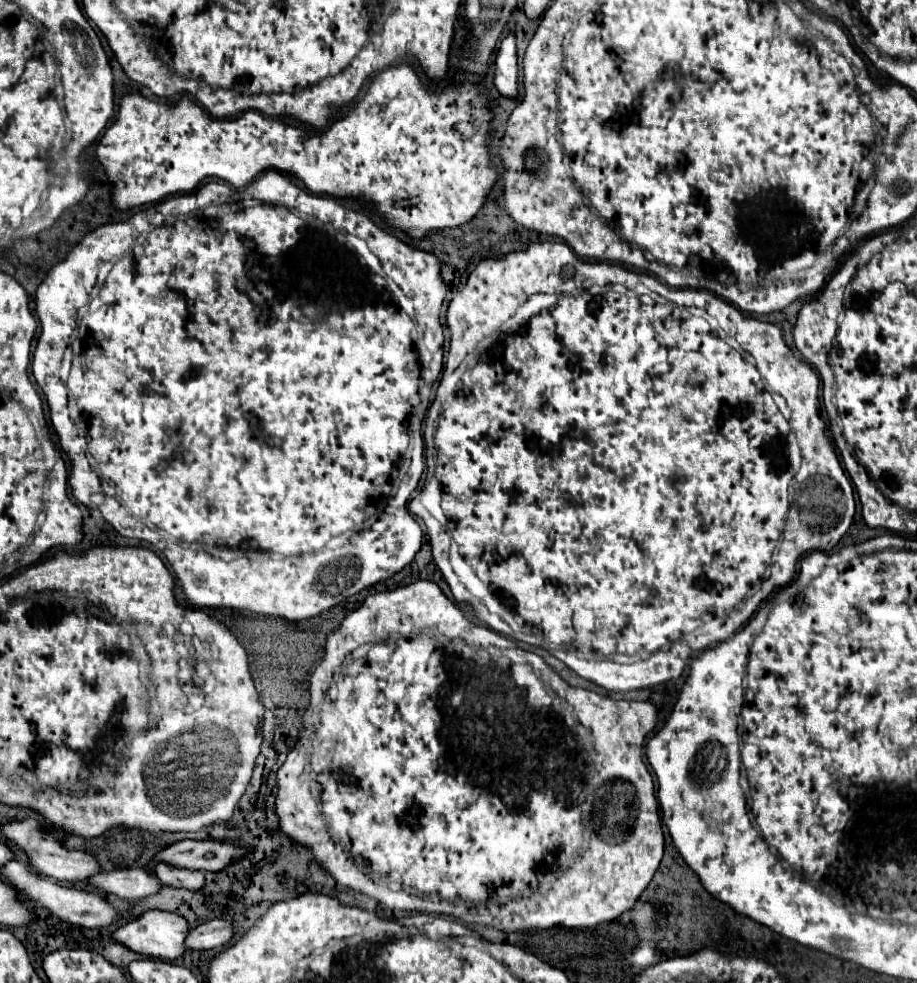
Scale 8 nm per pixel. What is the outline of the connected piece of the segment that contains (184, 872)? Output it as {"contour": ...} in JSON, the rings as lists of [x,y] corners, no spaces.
{"contour":[[[157,863],[155,865],[155,873],[159,875],[159,879],[165,885],[171,887],[185,887],[185,889],[201,889],[205,885],[205,877],[201,871],[193,871],[193,869],[181,869],[167,863]]]}

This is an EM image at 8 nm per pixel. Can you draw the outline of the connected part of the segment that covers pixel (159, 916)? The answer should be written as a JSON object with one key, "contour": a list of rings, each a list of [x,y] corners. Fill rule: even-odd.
{"contour":[[[155,909],[155,911],[143,913],[139,919],[133,919],[131,923],[119,927],[113,933],[113,939],[117,943],[123,943],[125,947],[129,947],[135,953],[141,953],[141,955],[147,955],[147,957],[153,957],[153,959],[175,961],[187,951],[187,945],[185,945],[187,933],[189,933],[189,923],[187,923],[185,917],[181,917],[177,913]]]}

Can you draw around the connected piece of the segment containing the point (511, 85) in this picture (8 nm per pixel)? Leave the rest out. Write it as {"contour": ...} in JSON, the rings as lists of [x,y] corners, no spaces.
{"contour":[[[509,33],[497,53],[495,59],[495,87],[497,91],[507,97],[507,99],[517,99],[519,97],[519,65],[517,65],[517,55],[515,55],[515,35]]]}

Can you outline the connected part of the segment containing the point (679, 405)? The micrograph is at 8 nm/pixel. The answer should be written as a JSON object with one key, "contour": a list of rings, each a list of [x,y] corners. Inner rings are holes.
{"contour":[[[539,241],[539,243],[529,245],[527,251],[515,251],[515,253],[507,253],[507,255],[501,257],[501,259],[485,259],[485,261],[481,261],[481,263],[475,267],[475,271],[469,275],[465,287],[453,297],[453,301],[451,301],[451,305],[449,305],[449,311],[447,311],[447,327],[449,327],[449,331],[451,331],[451,345],[449,345],[447,361],[445,361],[445,366],[443,367],[442,377],[436,391],[435,399],[426,414],[427,429],[431,429],[432,427],[434,431],[434,438],[432,438],[433,445],[431,446],[434,446],[437,450],[437,480],[433,477],[427,482],[419,491],[420,494],[409,502],[408,509],[411,513],[415,513],[417,517],[421,517],[421,519],[425,521],[427,533],[429,533],[429,537],[431,537],[433,559],[435,559],[437,567],[441,569],[445,581],[449,583],[451,593],[453,593],[453,597],[455,597],[457,603],[469,605],[469,607],[473,609],[473,613],[475,613],[475,619],[479,619],[481,623],[489,625],[493,631],[499,631],[499,633],[507,637],[547,649],[551,655],[555,656],[557,659],[561,659],[561,661],[563,661],[569,669],[573,669],[577,675],[581,675],[583,679],[589,679],[589,681],[597,683],[597,685],[603,687],[603,689],[609,689],[609,691],[633,691],[633,689],[645,689],[645,687],[653,687],[653,685],[665,683],[665,681],[677,679],[677,677],[683,673],[683,669],[685,669],[685,665],[687,665],[687,661],[689,661],[689,657],[691,657],[693,653],[697,653],[697,651],[701,651],[701,649],[705,649],[705,647],[709,647],[709,645],[715,645],[715,643],[721,643],[721,641],[731,638],[741,628],[741,625],[745,625],[745,623],[749,621],[749,617],[759,609],[761,601],[763,601],[765,597],[769,597],[771,591],[775,591],[775,589],[785,587],[787,583],[791,583],[791,579],[795,577],[795,563],[799,561],[799,557],[803,557],[805,553],[815,551],[815,549],[819,549],[819,551],[831,551],[831,549],[837,545],[837,541],[847,533],[847,529],[849,529],[849,525],[851,525],[851,521],[853,521],[853,515],[855,515],[853,487],[851,487],[851,481],[847,479],[845,471],[841,469],[841,463],[839,463],[839,459],[837,459],[835,445],[833,445],[833,441],[831,441],[831,437],[829,437],[829,431],[827,431],[827,423],[825,423],[825,421],[821,419],[821,415],[819,415],[821,403],[819,403],[819,377],[817,377],[817,373],[813,371],[813,367],[803,367],[805,361],[803,361],[801,357],[797,357],[797,355],[787,347],[787,343],[783,341],[783,335],[781,335],[779,327],[775,327],[773,323],[765,323],[764,320],[760,320],[758,317],[743,315],[739,309],[731,307],[731,305],[725,303],[723,299],[719,299],[719,297],[715,297],[715,295],[711,295],[711,293],[707,293],[707,291],[671,289],[671,287],[667,287],[667,285],[655,281],[655,277],[651,277],[651,275],[629,271],[629,269],[619,264],[612,265],[608,262],[589,263],[589,261],[581,261],[565,243],[557,243],[557,241]],[[531,295],[561,295],[561,297],[555,301],[555,305],[551,305],[551,307],[547,307],[547,309],[541,309],[541,311],[537,311],[537,313],[533,313],[533,315],[527,315],[527,317],[517,315],[519,309],[525,305],[525,301],[527,301]],[[703,311],[709,313],[711,317],[715,317],[723,329],[721,329],[721,327],[715,329],[713,321],[709,323],[707,317],[703,317]],[[483,339],[487,341],[487,345],[485,345],[479,353],[475,353],[475,359],[471,359],[471,361],[467,363],[467,367],[461,367],[461,361],[465,359],[465,355],[473,353],[475,347],[479,347],[479,341],[483,341]],[[761,376],[767,379],[768,391],[771,392],[772,397],[763,389]],[[489,439],[493,439],[491,445],[487,445]],[[793,469],[799,470],[795,479],[799,481],[799,489],[801,489],[801,491],[797,493],[797,507],[791,507],[791,511],[789,511],[789,483],[791,483],[791,479],[793,479],[793,475],[795,475]],[[819,483],[827,483],[827,487],[829,487],[827,497],[823,497],[823,495],[821,495],[821,497],[807,497],[803,489],[807,489],[807,485],[821,487]],[[444,513],[445,517],[447,517],[447,521],[449,521],[451,527],[453,527],[453,529],[451,529],[451,537],[453,537],[455,543],[459,545],[459,550],[457,545],[451,543],[451,537],[447,535],[447,531],[443,529],[443,525],[432,516],[432,514],[441,515]]]}

